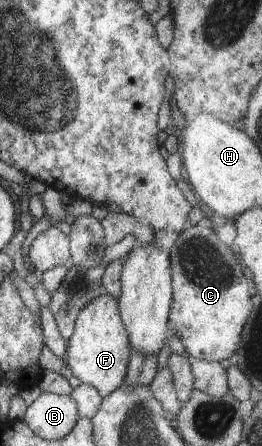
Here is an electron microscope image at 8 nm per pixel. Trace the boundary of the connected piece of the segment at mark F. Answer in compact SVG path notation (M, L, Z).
M112 261L106 267L102 277L102 286L107 294L96 297L80 311L75 322L75 331L68 339L69 345L65 357L73 376L82 384L94 387L102 399L123 385L132 353L128 333L124 328L117 303L117 298L121 295L122 269L123 263L120 261Z

